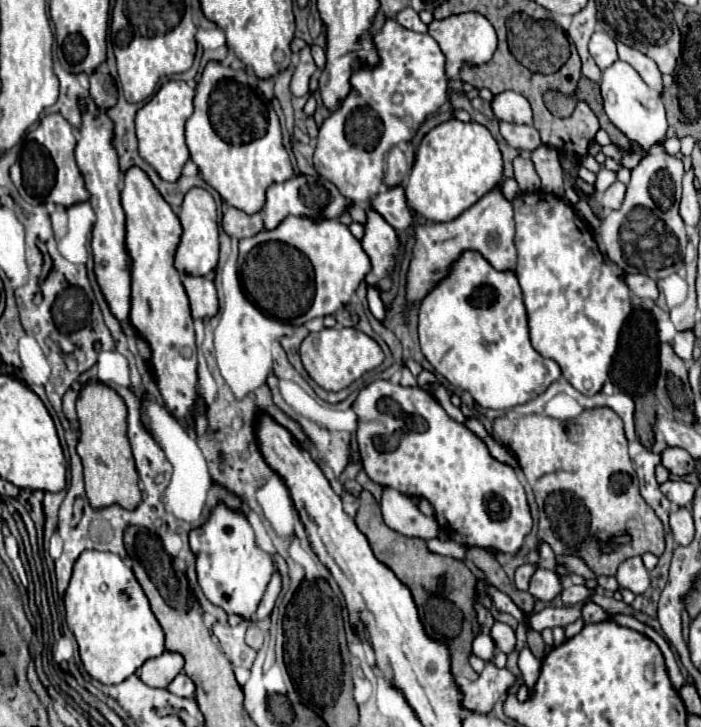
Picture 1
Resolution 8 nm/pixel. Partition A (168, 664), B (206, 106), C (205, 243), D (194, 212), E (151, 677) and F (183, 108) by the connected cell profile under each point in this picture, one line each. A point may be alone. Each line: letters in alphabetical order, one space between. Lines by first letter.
A E
B
C D
F

